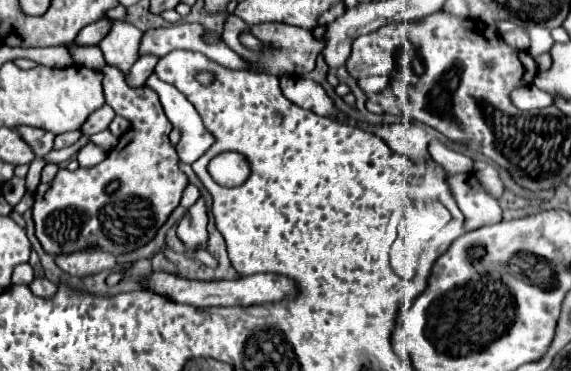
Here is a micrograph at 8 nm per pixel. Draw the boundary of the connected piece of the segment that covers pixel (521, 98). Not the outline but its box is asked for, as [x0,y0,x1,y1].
[510,84,554,110]

